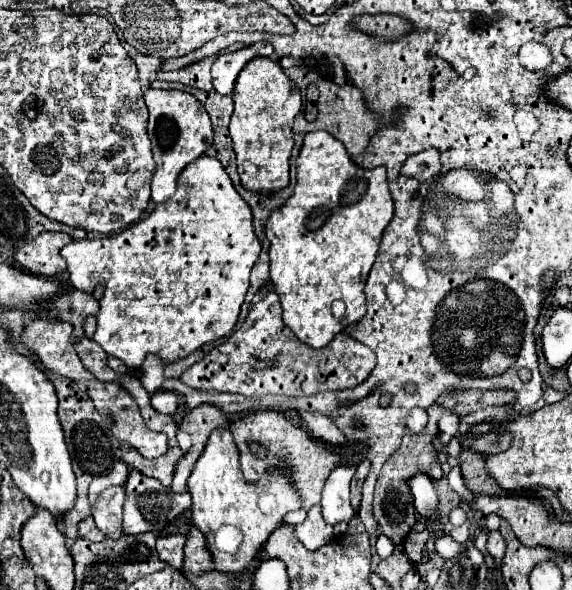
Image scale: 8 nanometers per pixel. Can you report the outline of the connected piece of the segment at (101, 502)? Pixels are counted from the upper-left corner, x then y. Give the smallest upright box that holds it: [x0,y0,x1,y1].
[92,485,124,539]

